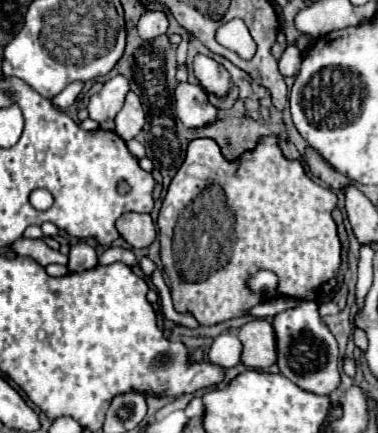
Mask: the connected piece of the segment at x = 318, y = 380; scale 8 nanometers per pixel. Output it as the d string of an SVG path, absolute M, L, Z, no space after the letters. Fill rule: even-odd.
M299 301L297 309L275 315L273 329L277 335L277 365L281 373L303 391L315 395L331 395L341 383L339 377L339 347L327 325L317 313L315 301Z

